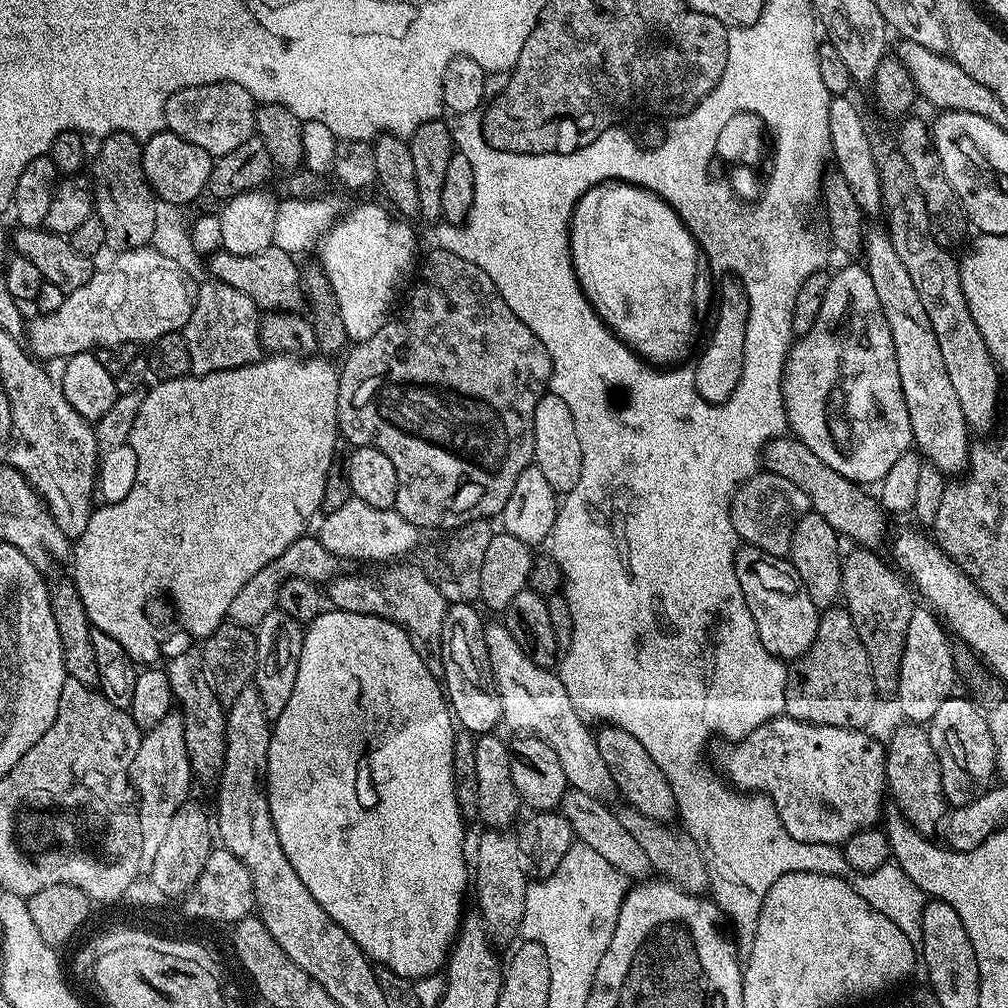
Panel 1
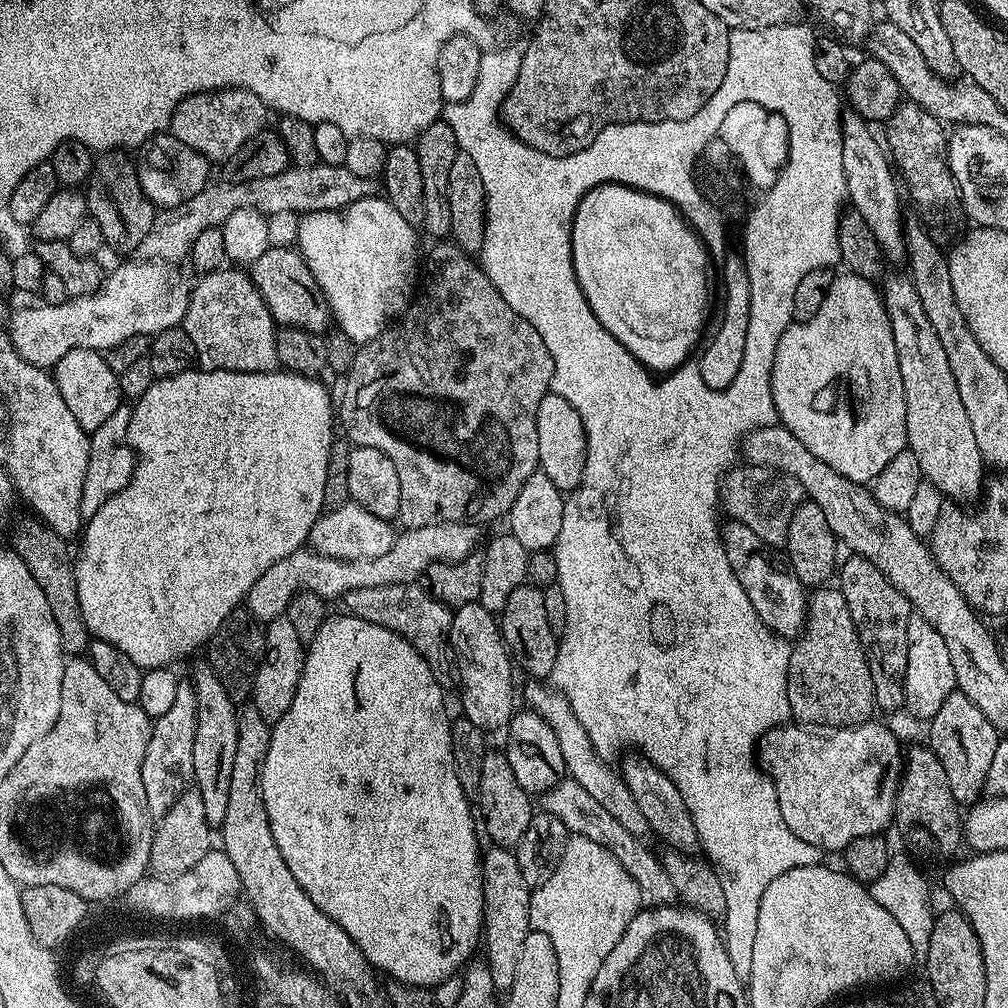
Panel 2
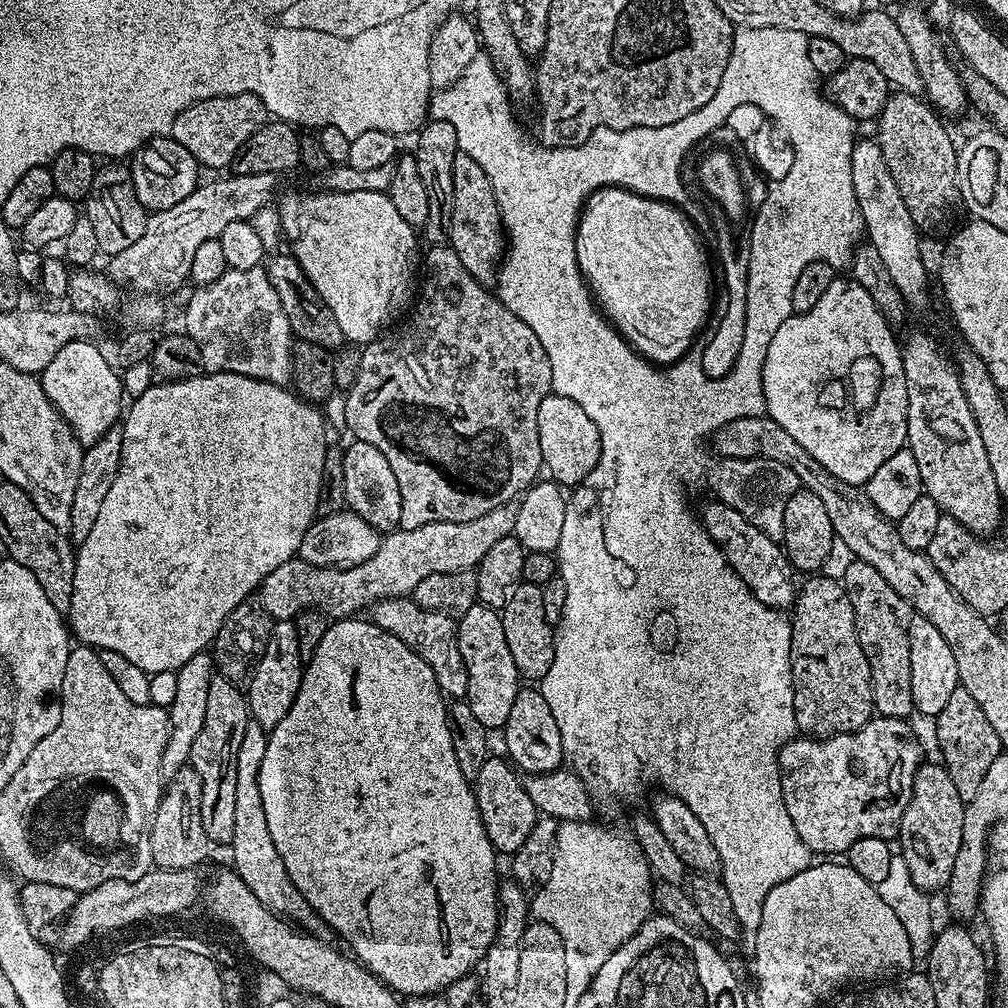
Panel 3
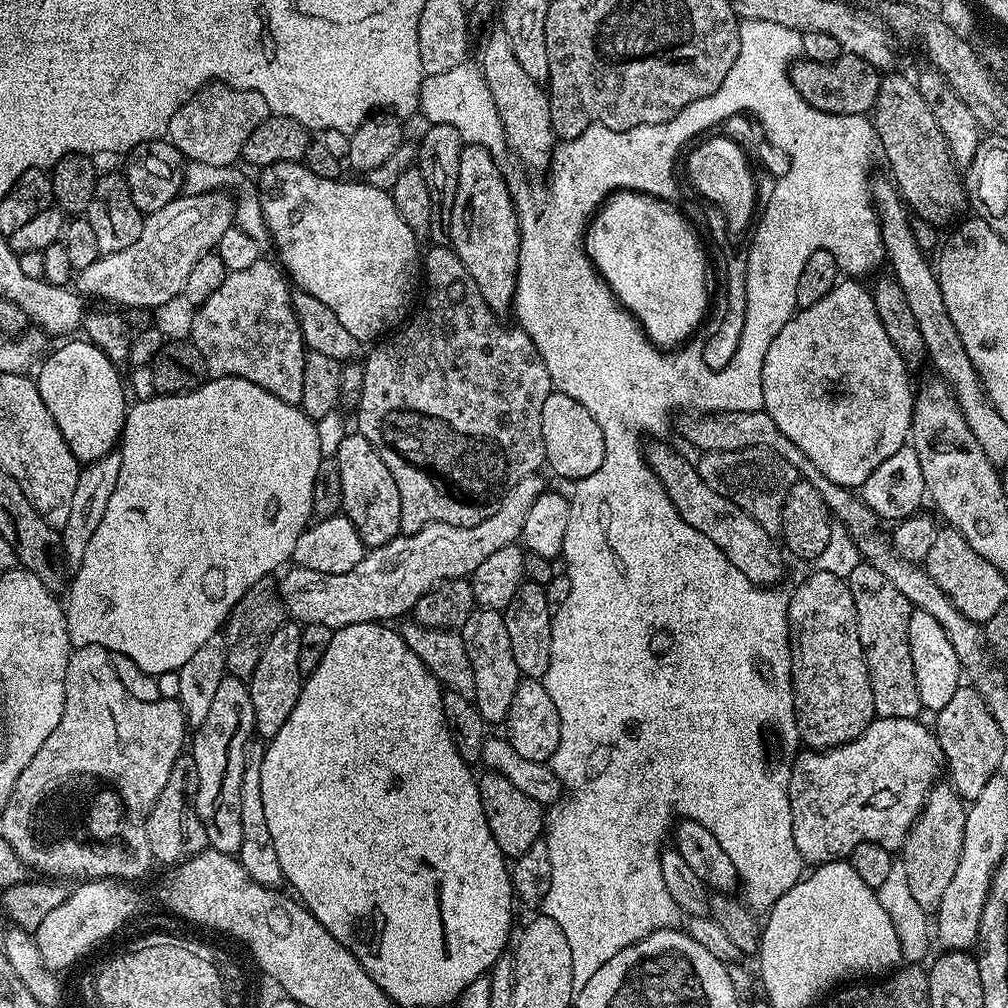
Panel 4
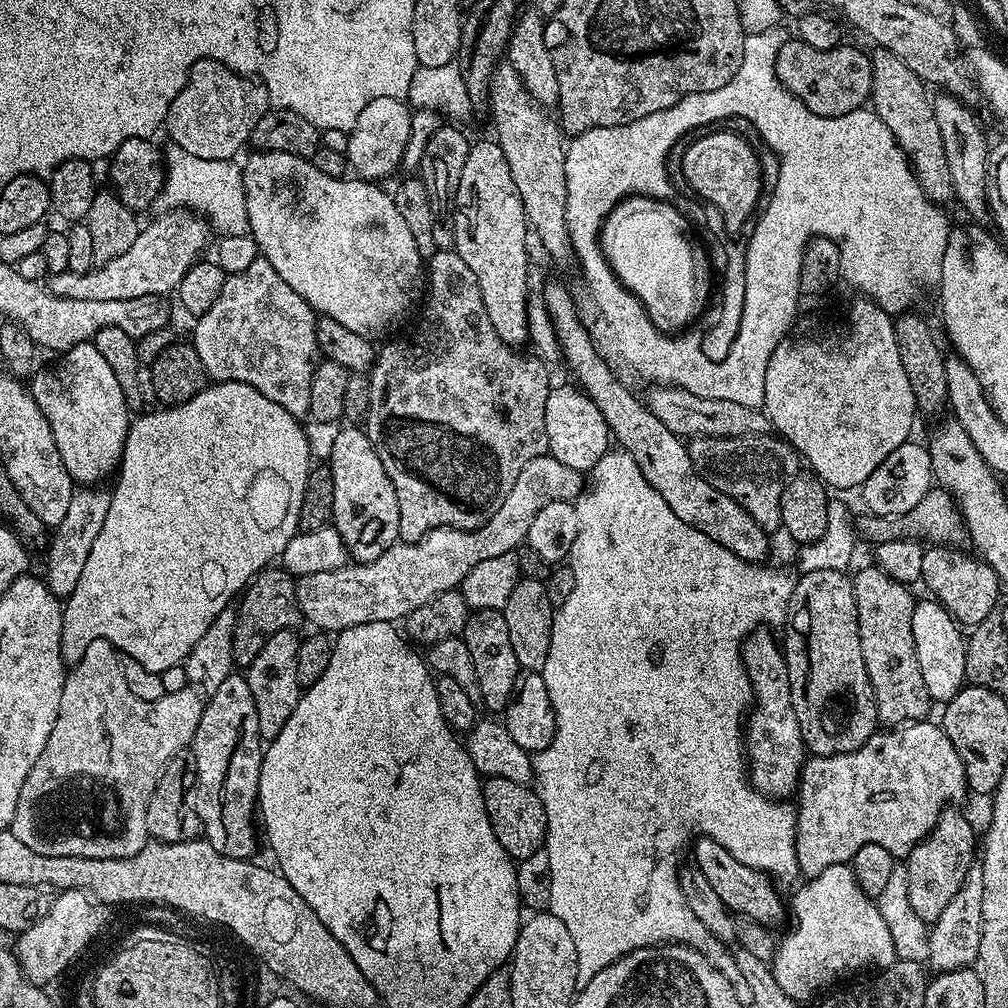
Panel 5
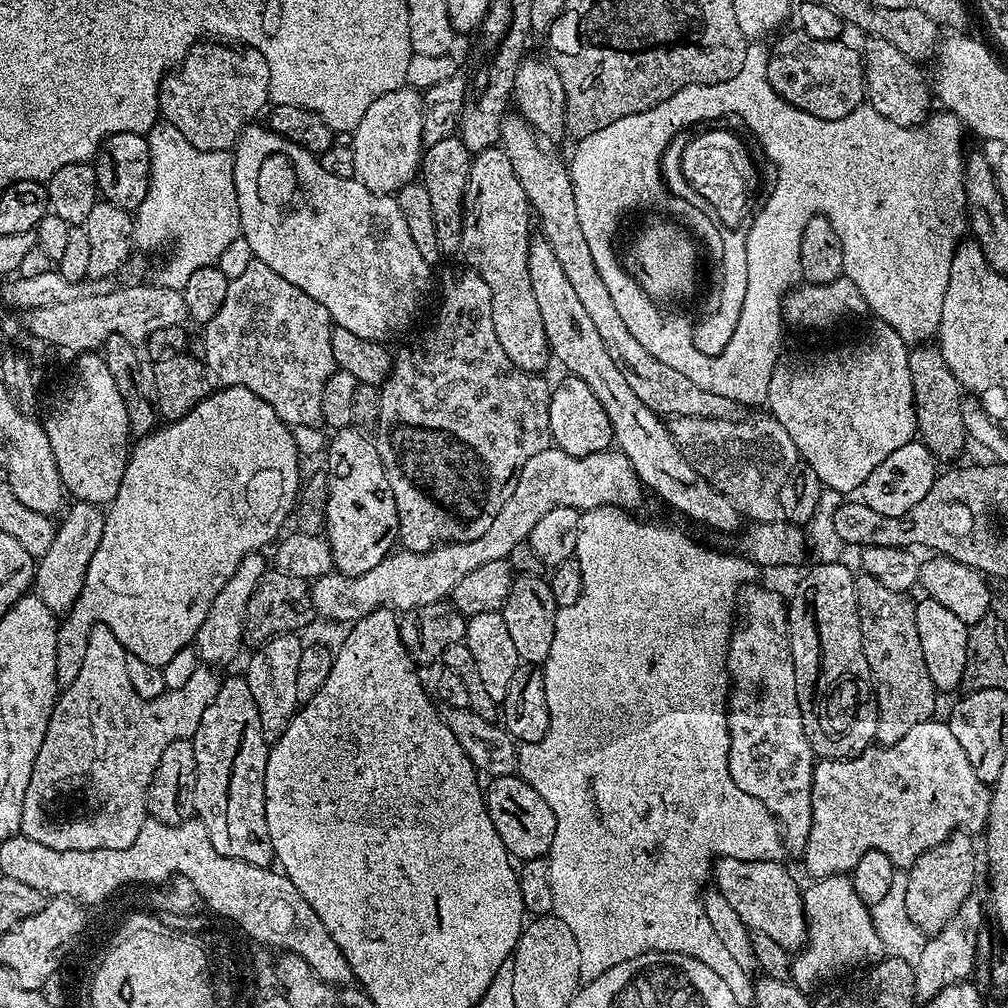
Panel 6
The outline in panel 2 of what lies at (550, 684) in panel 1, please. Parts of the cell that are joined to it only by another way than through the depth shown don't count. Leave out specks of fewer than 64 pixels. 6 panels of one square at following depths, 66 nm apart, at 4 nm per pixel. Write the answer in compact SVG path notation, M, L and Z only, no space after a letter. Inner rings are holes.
M532 682L532 685L525 690L524 696L528 699L527 707L531 711L537 712L542 718L546 718L546 722L550 722L550 726L558 738L558 746L562 746L562 758L567 775L574 782L578 782L595 801L599 801L599 804L603 805L608 813L614 814L618 821L630 830L630 834L641 838L647 837L650 829L646 817L642 815L642 809L638 807L638 802L634 802L634 796L630 794L619 771L615 767L610 768L607 765L609 763L596 753L590 742L590 736L578 722L578 718L574 718L574 712L570 710L566 698L551 687L543 688L540 684L543 683Z

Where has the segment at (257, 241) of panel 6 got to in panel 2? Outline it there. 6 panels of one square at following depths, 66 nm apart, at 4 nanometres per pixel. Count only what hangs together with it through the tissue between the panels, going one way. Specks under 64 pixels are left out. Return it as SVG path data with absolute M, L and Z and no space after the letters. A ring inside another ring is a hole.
M380 194L362 198L336 212L305 212L298 221L295 247L303 256L306 266L310 266L316 287L332 311L335 327L357 346L378 338L378 334L382 334L413 299L418 284L417 229L406 222L406 218L402 218L392 203Z

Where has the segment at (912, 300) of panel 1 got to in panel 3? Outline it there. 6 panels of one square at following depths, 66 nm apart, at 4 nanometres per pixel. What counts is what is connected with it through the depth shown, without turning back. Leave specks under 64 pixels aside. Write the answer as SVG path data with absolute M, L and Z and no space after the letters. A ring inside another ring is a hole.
M916 332L902 344L906 374L906 446L918 462L923 495L938 502L943 515L954 518L966 530L981 538L991 537L1000 528L1005 505L994 482L986 447L978 432L970 403L960 385L957 365L940 353L924 332Z

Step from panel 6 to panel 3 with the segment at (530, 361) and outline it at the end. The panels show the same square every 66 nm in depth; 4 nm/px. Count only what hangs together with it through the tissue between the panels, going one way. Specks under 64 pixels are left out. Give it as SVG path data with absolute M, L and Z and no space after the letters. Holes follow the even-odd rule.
M457 151L454 158L454 194L450 210L450 238L448 244L458 254L462 266L485 286L497 283L498 269L506 252L506 233L504 220L498 210L496 195L486 176L486 170L470 158L470 154Z

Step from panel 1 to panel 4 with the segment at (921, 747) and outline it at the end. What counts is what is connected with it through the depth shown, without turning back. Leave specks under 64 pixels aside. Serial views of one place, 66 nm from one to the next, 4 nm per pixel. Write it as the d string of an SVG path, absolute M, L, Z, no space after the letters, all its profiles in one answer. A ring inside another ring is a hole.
M937 782L933 784L924 803L924 809L920 811L920 816L916 819L916 823L909 830L902 849L902 859L906 866L906 878L910 882L910 890L914 893L918 906L922 906L925 910L939 909L942 902L942 894L946 894L950 878L954 878L954 870L958 867L958 858L962 854L962 836L965 830L965 801L961 800L951 783Z

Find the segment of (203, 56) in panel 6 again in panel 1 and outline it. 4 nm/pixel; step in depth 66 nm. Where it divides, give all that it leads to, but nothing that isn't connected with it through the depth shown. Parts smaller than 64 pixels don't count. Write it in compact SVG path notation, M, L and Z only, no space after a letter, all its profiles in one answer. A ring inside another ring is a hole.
M214 82L206 86L179 88L166 102L164 127L169 132L202 146L206 154L213 158L230 154L242 142L253 139L256 130L256 110L258 102L250 90L242 90L234 82Z

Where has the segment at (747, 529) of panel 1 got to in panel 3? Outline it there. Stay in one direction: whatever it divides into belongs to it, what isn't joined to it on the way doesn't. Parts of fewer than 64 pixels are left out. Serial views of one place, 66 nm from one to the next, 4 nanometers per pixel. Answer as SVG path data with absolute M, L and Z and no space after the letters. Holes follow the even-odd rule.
M720 458L707 469L706 481L712 487L711 495L721 504L730 506L742 514L758 530L766 534L766 538L783 541L786 530L786 502L795 492L800 491L800 479L782 462L774 462L762 458Z

